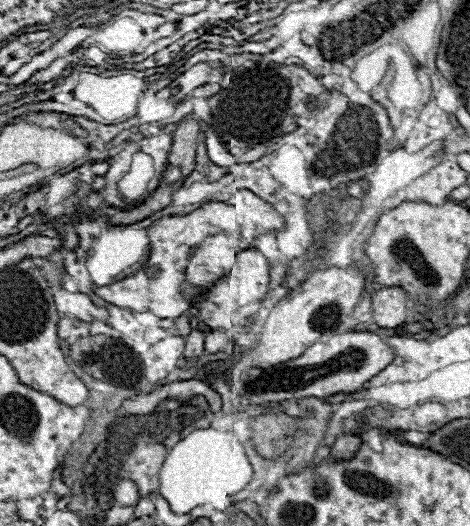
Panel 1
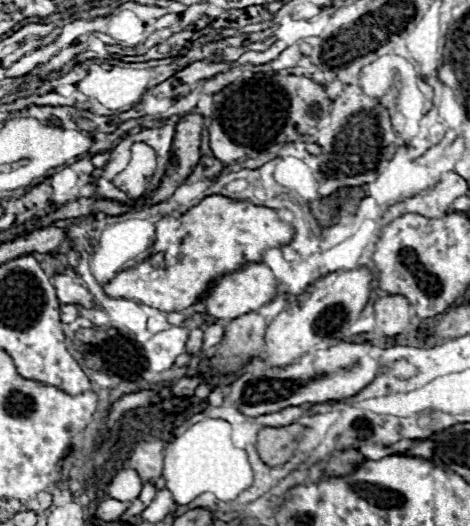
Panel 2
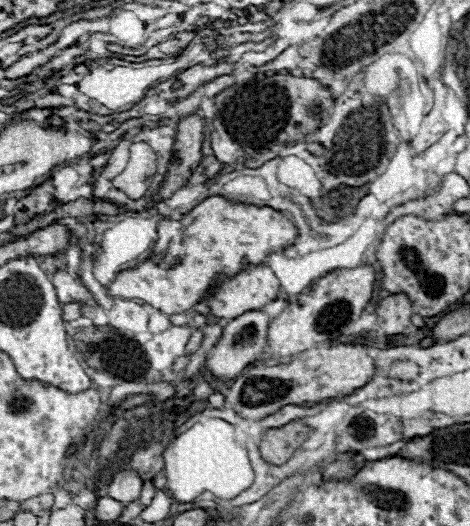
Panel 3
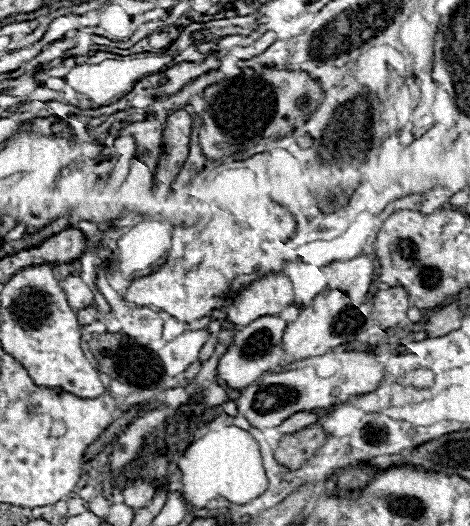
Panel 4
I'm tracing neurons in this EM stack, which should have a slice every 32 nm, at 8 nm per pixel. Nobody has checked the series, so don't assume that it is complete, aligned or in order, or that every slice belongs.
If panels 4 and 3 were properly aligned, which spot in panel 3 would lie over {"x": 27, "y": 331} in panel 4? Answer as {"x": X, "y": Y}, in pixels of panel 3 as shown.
{"x": 14, "y": 325}

